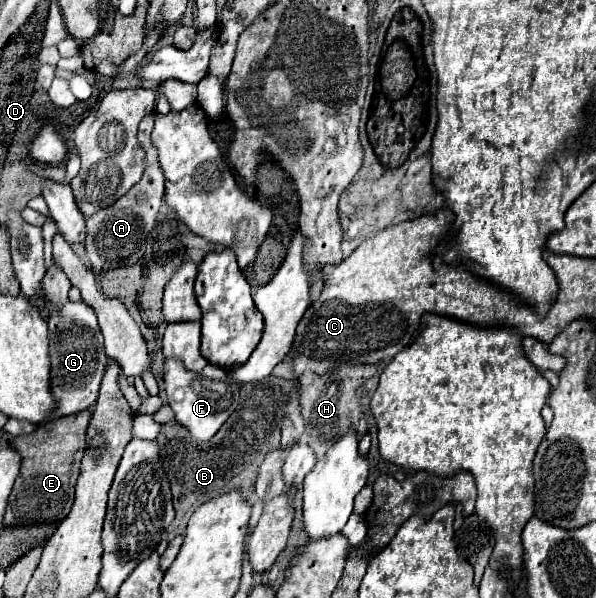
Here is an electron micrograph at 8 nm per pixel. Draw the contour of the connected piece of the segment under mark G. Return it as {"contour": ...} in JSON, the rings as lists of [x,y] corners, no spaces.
{"contour":[[[68,301],[60,311],[48,315],[48,339],[50,339],[50,359],[52,359],[52,393],[56,397],[54,417],[74,415],[90,409],[100,391],[100,383],[106,369],[106,351],[102,331],[98,327],[98,317],[92,307],[84,301]]]}

